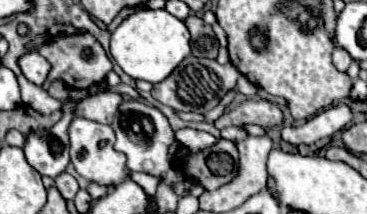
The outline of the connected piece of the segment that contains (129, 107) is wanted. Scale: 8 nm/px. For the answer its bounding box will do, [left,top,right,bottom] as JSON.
[113,99,175,177]

